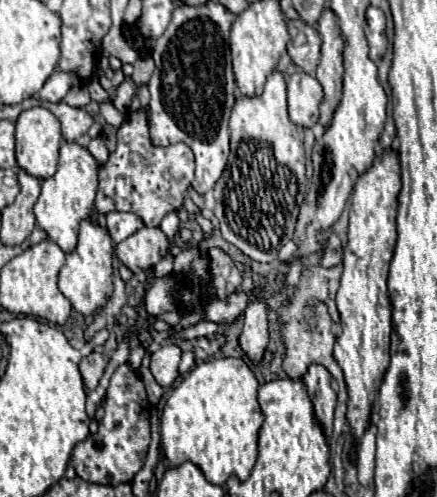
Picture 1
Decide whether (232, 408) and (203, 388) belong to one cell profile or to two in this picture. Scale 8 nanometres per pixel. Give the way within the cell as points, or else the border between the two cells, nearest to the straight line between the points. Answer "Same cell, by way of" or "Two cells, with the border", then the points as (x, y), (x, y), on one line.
Same cell, by way of (212, 407)

